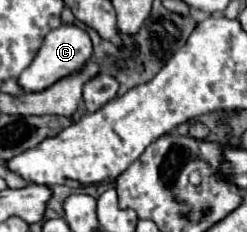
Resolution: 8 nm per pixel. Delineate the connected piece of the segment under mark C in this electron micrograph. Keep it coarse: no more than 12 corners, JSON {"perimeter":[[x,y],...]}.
{"perimeter":[[62,25],[22,71],[24,91],[44,91],[82,71],[90,35]]}

